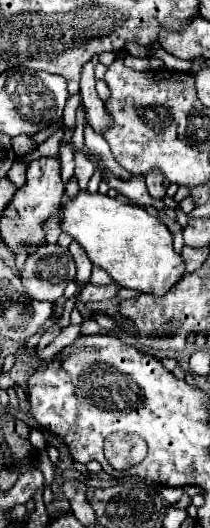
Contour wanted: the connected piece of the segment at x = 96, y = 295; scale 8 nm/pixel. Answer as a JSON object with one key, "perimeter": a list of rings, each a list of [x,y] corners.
{"perimeter":[[[86,284],[80,298],[82,302],[90,302],[90,300],[108,300],[108,298],[114,298],[116,296],[116,290],[118,290],[118,284],[108,284],[108,286],[92,286],[92,284]]]}

